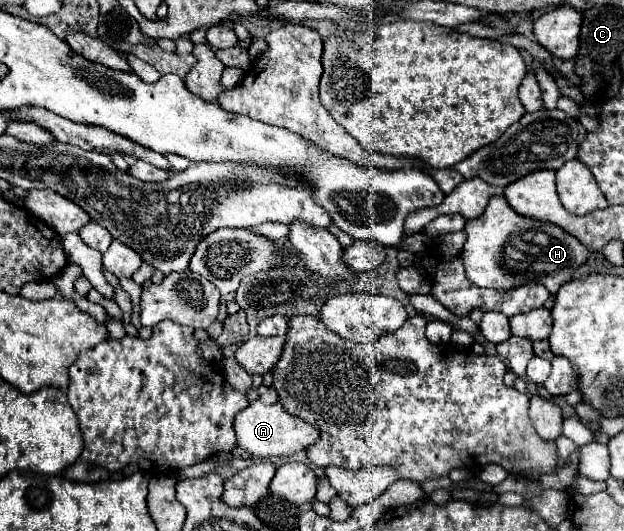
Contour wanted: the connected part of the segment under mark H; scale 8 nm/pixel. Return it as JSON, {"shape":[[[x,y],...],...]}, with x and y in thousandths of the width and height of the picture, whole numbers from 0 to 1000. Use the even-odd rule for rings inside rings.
{"shape":[[[806,369],[787,373],[774,407],[752,414],[742,433],[748,452],[739,490],[748,524],[768,542],[793,542],[809,550],[848,531],[861,531],[889,554],[899,535],[918,524],[921,508],[934,501],[944,482],[941,467],[934,467],[925,448],[905,441],[893,426],[848,414],[822,399]]]}

